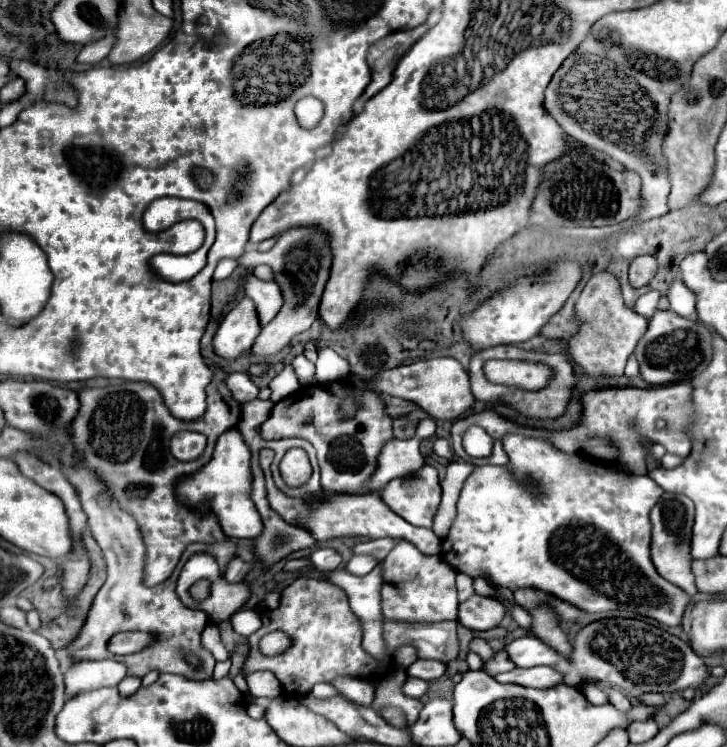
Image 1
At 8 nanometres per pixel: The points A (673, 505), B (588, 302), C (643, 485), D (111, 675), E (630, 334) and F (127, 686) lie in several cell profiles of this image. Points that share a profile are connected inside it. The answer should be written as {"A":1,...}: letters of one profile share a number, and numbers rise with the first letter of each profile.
{"A":1,"B":2,"C":3,"D":4,"E":2,"F":5}

